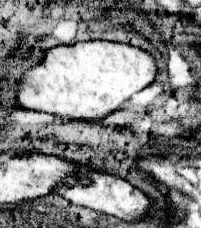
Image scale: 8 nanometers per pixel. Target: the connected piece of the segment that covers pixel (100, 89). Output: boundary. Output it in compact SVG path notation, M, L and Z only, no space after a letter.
M110 41L60 45L50 49L42 63L24 73L24 79L18 83L18 103L30 111L72 119L102 119L154 79L156 63L152 55L132 45Z

